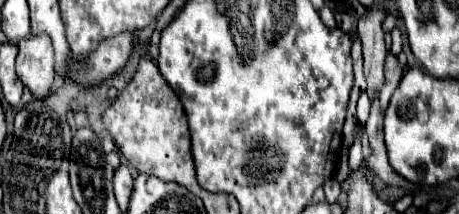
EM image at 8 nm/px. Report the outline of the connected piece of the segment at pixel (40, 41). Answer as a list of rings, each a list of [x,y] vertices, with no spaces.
[[[44,35],[30,37],[26,41],[20,41],[18,47],[20,47],[20,53],[16,57],[16,73],[20,81],[24,83],[24,87],[30,89],[32,97],[48,97],[54,81],[54,49],[52,49],[50,37],[44,37]]]

